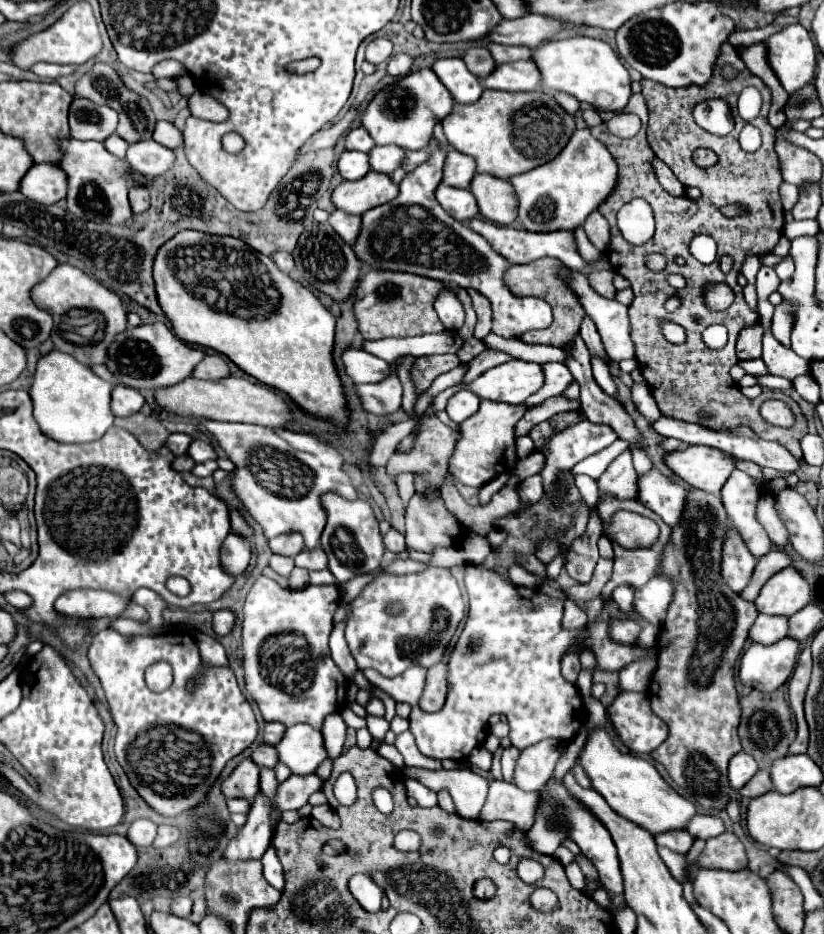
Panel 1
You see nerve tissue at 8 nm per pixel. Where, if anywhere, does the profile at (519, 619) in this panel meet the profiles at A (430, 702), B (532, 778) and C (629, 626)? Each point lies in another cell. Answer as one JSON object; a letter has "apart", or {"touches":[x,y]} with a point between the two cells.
{"A":{"touches":[423,690]},"B":{"touches":[545,738]},"C":{"touches":[613,637]}}

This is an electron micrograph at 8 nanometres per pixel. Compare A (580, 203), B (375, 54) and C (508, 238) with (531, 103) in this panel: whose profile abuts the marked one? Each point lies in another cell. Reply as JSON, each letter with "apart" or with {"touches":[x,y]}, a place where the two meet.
{"A":{"touches":[547,162]},"B":"apart","C":"apart"}

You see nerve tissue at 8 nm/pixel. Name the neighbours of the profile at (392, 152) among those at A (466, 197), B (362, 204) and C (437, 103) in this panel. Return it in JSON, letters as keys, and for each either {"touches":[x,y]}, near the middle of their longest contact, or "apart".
{"A":"apart","B":{"touches":[380,171]},"C":{"touches":[392,144]}}

